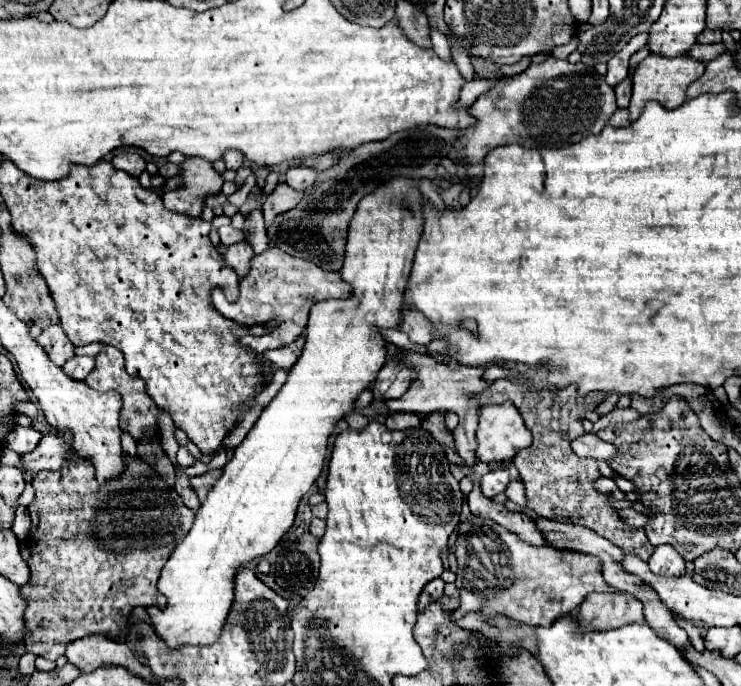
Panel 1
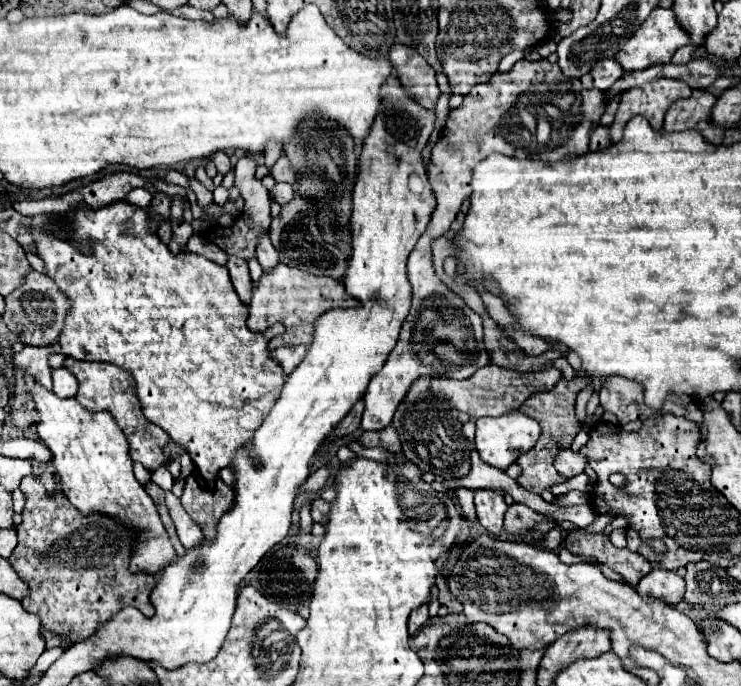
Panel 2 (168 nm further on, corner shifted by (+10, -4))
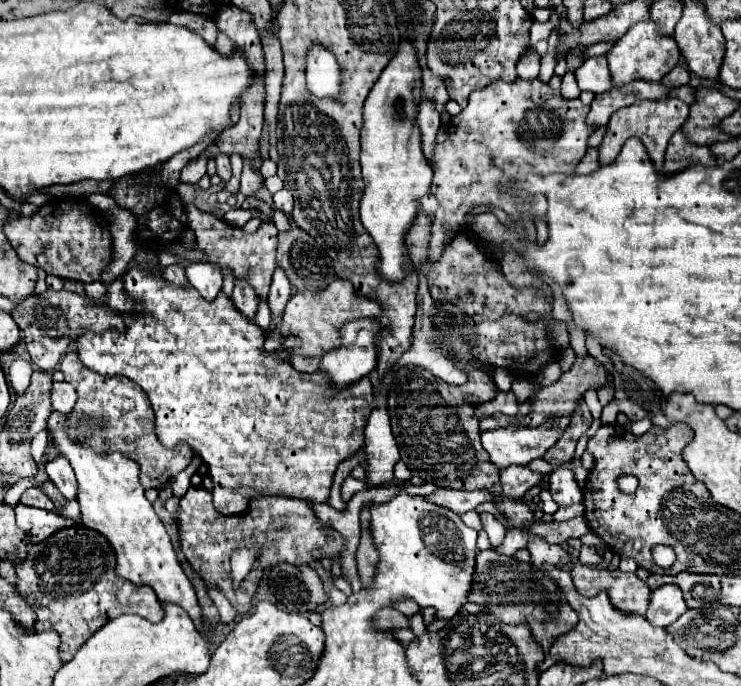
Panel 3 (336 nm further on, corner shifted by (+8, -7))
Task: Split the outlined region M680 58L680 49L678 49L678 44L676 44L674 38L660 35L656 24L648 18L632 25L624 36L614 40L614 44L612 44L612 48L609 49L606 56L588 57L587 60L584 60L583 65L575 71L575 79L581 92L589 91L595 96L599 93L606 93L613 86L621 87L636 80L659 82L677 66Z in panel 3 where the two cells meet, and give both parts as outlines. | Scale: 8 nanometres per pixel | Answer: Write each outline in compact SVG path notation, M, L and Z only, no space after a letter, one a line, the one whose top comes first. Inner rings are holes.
M651 19L638 22L628 29L624 36L614 40L612 48L606 53L612 84L621 87L629 82L641 80L659 82L679 63L681 54L673 37L663 37L658 33Z
M606 56L588 57L583 65L576 69L575 79L581 92L589 91L594 96L606 93L613 87Z

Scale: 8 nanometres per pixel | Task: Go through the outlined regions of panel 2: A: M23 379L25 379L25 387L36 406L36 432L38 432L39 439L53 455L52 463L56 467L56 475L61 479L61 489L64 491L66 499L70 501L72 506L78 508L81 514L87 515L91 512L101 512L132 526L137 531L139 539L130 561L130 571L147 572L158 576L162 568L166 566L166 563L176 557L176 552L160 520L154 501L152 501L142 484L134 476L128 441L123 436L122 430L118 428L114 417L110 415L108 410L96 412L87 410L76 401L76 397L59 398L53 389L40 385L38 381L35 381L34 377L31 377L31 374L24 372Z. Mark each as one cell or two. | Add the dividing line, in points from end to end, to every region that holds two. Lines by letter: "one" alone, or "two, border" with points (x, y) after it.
A: one

